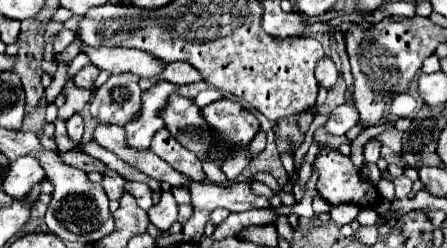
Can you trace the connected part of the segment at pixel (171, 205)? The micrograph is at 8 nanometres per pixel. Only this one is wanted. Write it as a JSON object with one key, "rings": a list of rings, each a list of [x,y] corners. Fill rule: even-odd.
{"rings":[[[163,191],[161,193],[161,201],[157,205],[153,205],[153,209],[149,209],[147,215],[149,215],[149,221],[157,229],[167,231],[177,221],[177,211],[179,211],[179,205],[177,205],[173,193],[171,191]]]}

